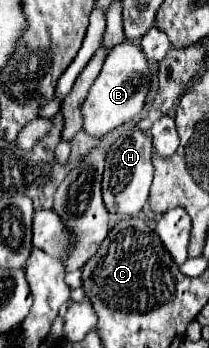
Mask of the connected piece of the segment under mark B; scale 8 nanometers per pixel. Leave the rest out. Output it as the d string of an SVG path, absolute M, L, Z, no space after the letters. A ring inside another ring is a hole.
M123 41L115 45L107 53L103 69L95 79L95 83L91 85L89 95L85 99L85 105L83 105L85 133L89 133L91 137L103 137L115 127L123 125L125 121L137 117L145 107L149 87L151 87L151 67L147 59L143 59L143 53L139 51L139 47L135 47L135 43L131 41Z

